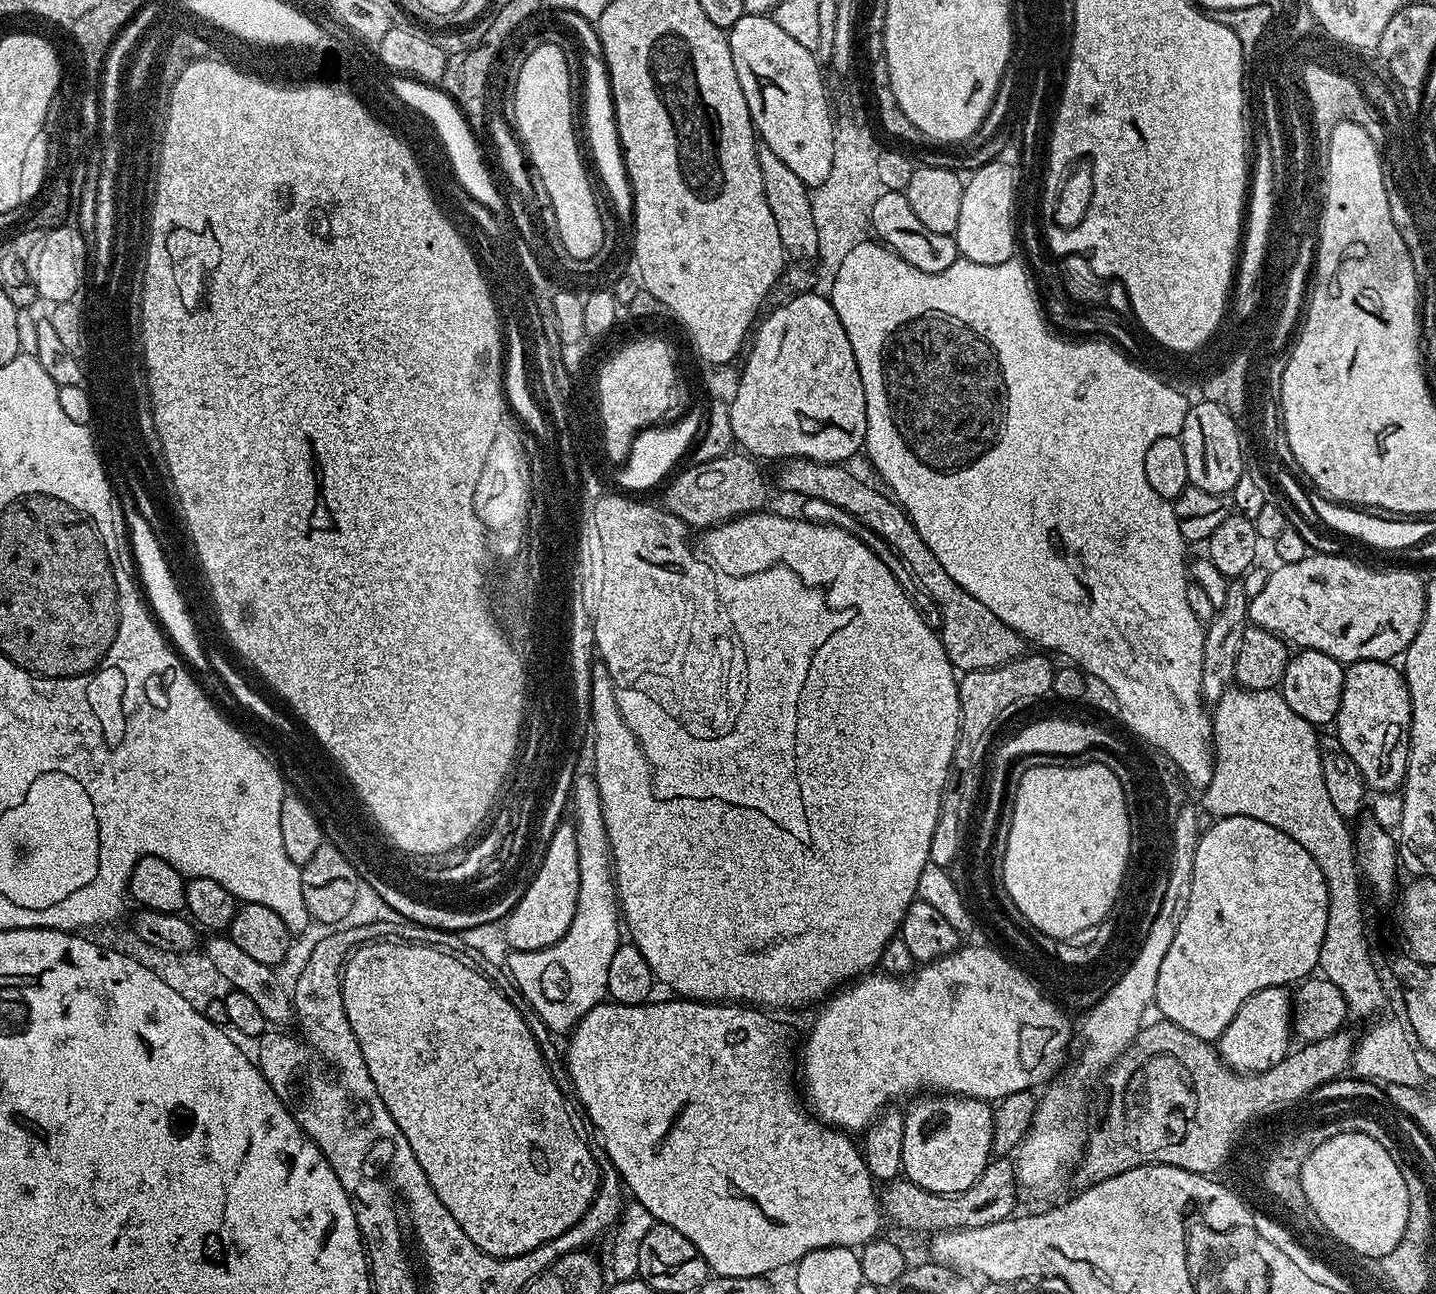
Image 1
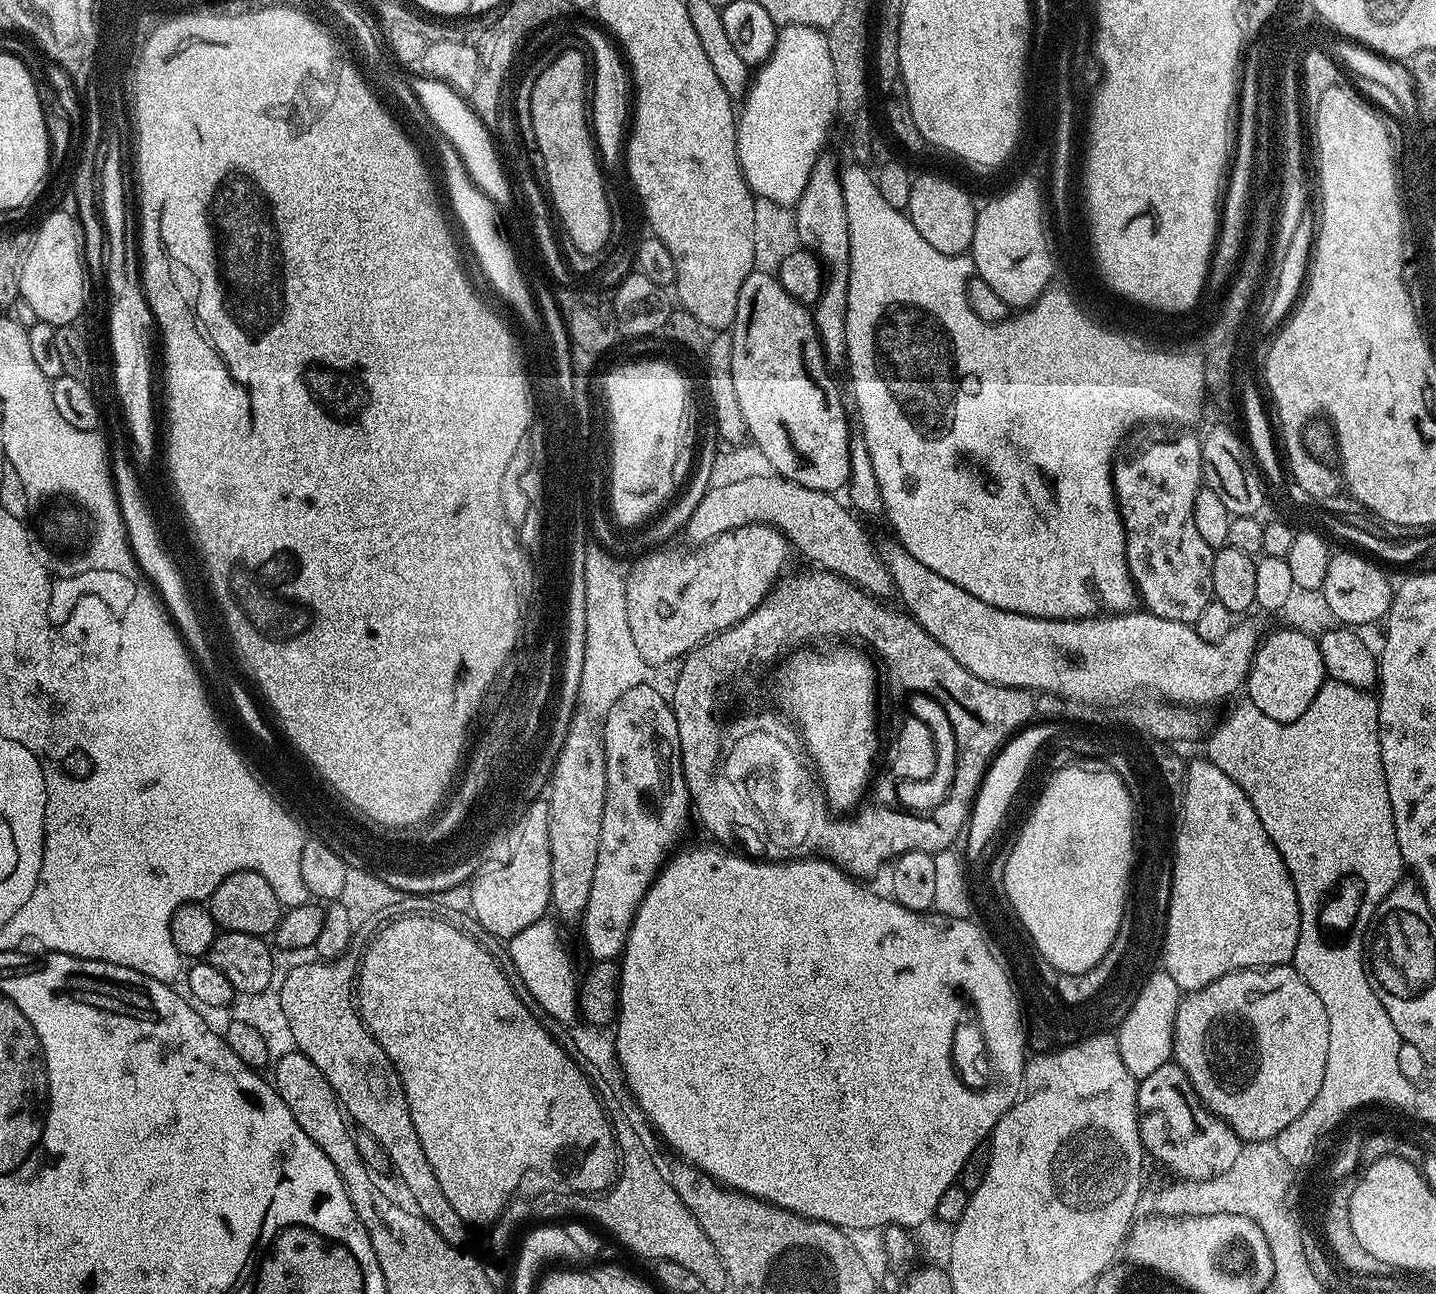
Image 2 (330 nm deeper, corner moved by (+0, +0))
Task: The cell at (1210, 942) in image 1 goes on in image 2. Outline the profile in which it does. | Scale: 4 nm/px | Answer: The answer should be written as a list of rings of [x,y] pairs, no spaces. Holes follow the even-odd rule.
[[[1196,758],[1187,765],[1186,775],[1183,777],[1183,811],[1178,817],[1180,833],[1174,843],[1174,855],[1172,858],[1172,900],[1168,903],[1168,931],[1165,932],[1162,945],[1162,968],[1167,971],[1174,982],[1177,983],[1181,993],[1197,992],[1199,988],[1205,988],[1210,982],[1222,978],[1231,972],[1239,972],[1241,968],[1274,968],[1284,966],[1291,961],[1294,950],[1298,946],[1300,937],[1300,911],[1298,910],[1298,898],[1294,890],[1294,882],[1284,865],[1282,854],[1274,846],[1274,842],[1262,830],[1262,822],[1246,794],[1218,766],[1214,766],[1206,758]]]

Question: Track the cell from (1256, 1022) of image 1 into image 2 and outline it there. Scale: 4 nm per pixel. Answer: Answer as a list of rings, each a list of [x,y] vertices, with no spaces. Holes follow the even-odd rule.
[[[1174,1062],[1159,1066],[1154,1074],[1137,1083],[1136,1113],[1145,1153],[1181,1181],[1208,1180],[1225,1174],[1241,1150],[1240,1136],[1200,1101],[1194,1086]]]

